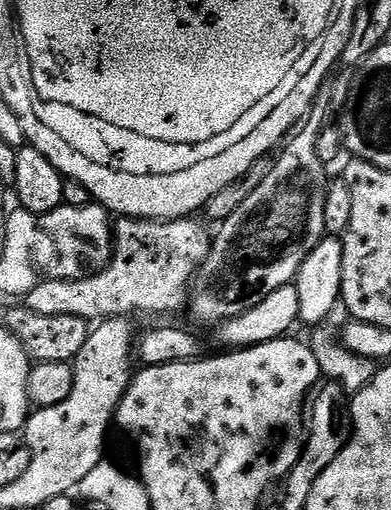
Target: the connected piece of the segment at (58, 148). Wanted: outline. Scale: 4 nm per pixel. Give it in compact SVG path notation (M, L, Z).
M37 104L37 118L33 118L33 114L25 114L25 118L19 119L24 141L33 136L31 130L39 130L39 126L33 128L37 120L41 124L43 136L55 136L55 140L51 138L43 140L49 144L43 146L42 150L45 150L45 158L49 158L49 162L59 171L59 175L73 182L81 182L81 186L85 186L85 190L89 190L89 194L112 213L137 220L181 220L194 217L198 213L195 212L198 208L199 211L206 209L211 199L222 188L232 187L238 181L235 180L238 176L245 175L254 166L255 160L261 159L282 136L286 137L292 131L287 126L287 120L291 120L291 116L283 116L283 120L275 120L275 124L267 124L267 128L263 128L263 132L259 132L259 136L255 136L255 140L251 140L247 148L239 144L235 152L227 152L227 160L223 160L223 168L219 168L219 164L207 164L207 168L195 168L195 172L186 172L187 176L159 176L159 180L147 180L147 184L139 184L139 180L127 180L127 176L115 176L115 172L107 172L107 168L99 168L94 158L89 158L83 152L75 152L75 144L71 144L71 140L63 140L63 136L59 136L59 132L55 132L55 128L51 128L51 124L43 120L43 116L39 116L39 108L43 108L43 104L41 106Z

